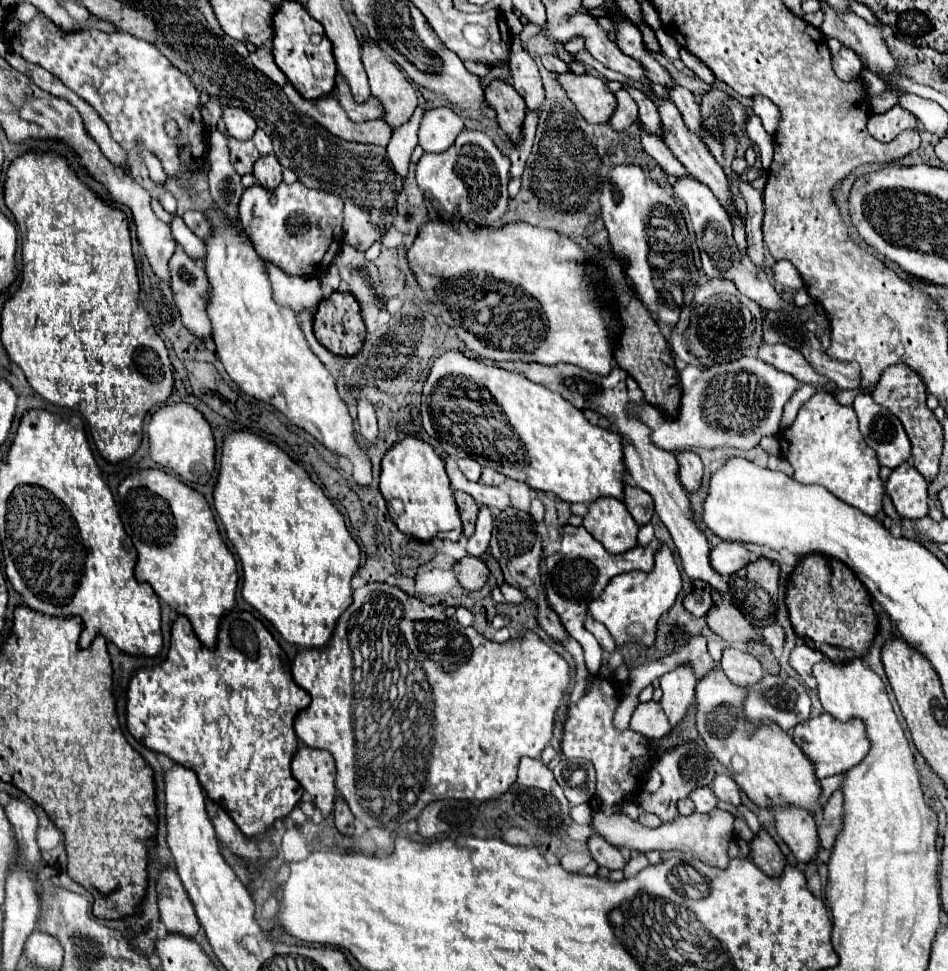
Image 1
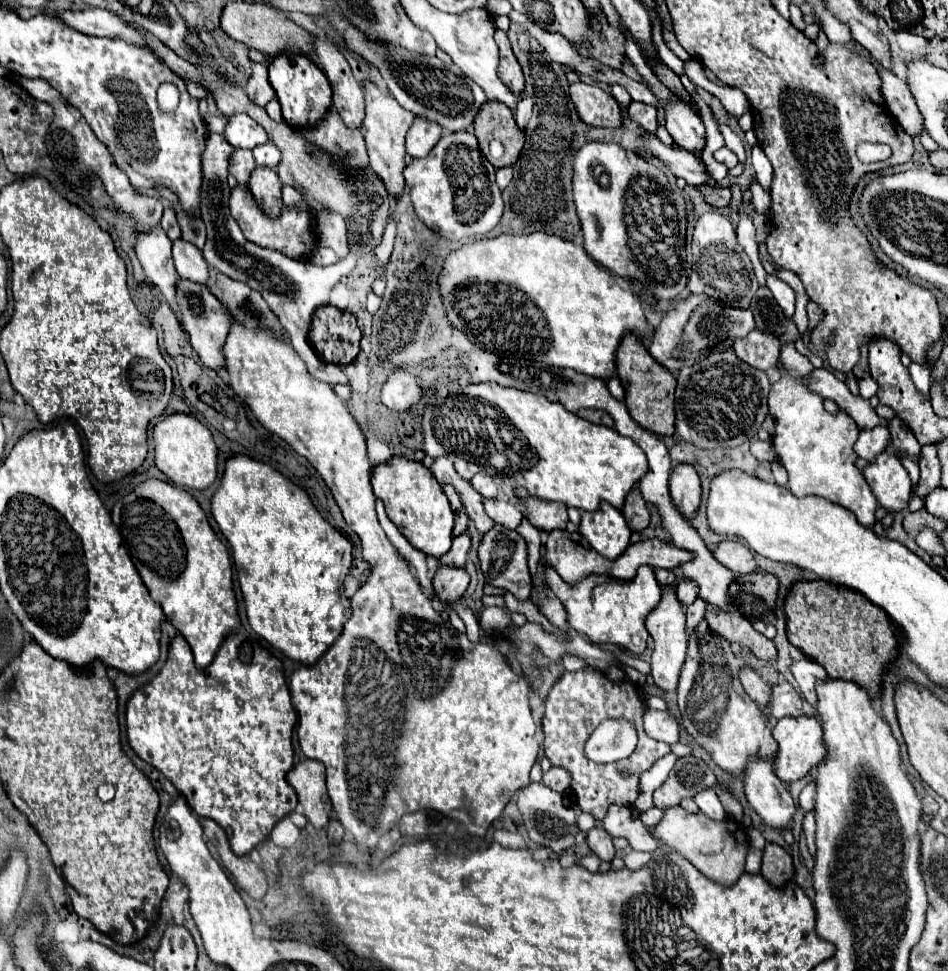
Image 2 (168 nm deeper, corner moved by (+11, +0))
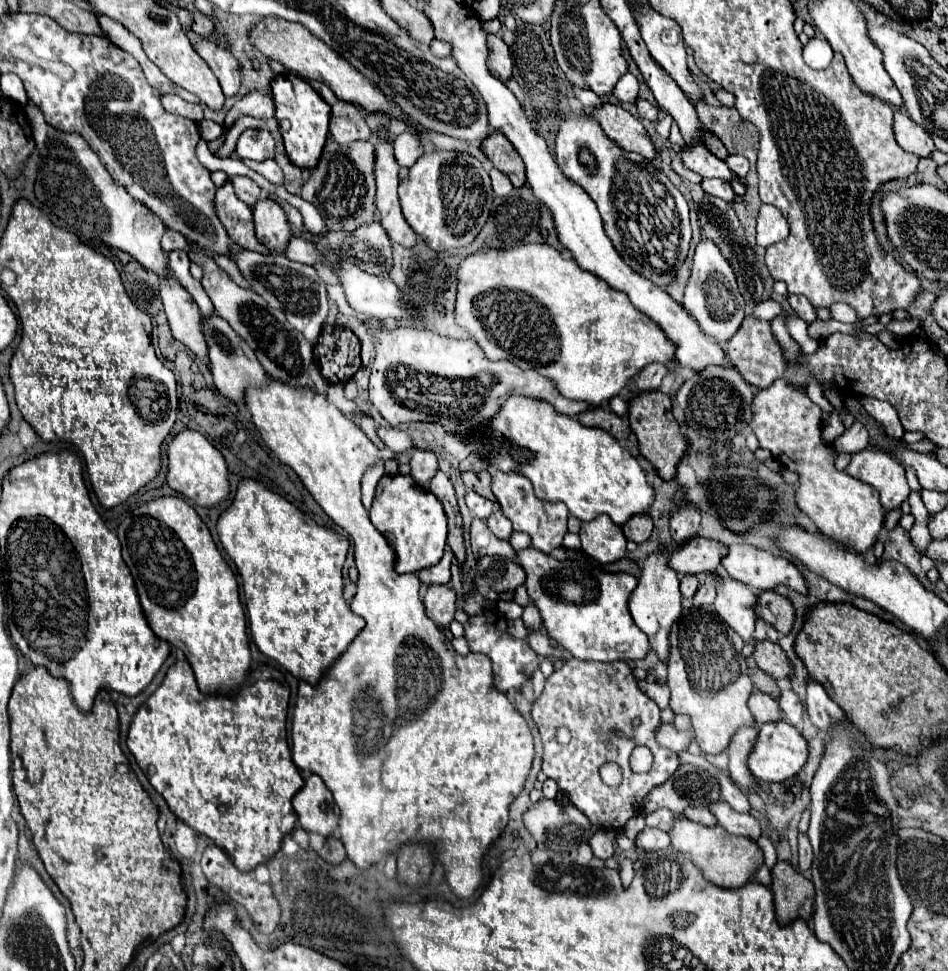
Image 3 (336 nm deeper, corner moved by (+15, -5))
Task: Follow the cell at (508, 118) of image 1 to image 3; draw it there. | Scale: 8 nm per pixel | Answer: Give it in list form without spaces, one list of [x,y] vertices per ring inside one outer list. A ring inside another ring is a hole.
[[[492,130],[488,138],[482,140],[482,152],[488,156],[492,166],[500,172],[504,172],[514,186],[522,186],[526,182],[526,172],[524,172],[524,162],[516,154],[514,146],[500,134],[500,130]]]

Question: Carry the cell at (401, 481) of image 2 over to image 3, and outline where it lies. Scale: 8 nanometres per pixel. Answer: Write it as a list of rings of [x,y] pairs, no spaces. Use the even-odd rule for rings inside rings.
[[[382,476],[370,510],[370,520],[396,550],[396,570],[400,574],[420,572],[440,562],[446,546],[448,520],[444,508],[440,506],[440,500],[424,488],[418,488],[412,476]]]

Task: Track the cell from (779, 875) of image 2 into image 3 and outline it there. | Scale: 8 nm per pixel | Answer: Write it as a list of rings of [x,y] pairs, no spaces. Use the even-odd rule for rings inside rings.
[[[782,860],[774,864],[770,874],[772,874],[770,890],[774,894],[778,922],[784,926],[796,918],[808,920],[812,916],[814,884],[808,878],[804,878],[790,862]]]

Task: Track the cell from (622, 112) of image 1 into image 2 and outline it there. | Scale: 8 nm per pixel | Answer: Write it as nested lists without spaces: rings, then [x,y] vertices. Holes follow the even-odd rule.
[[[612,85],[612,95],[614,95],[614,99],[620,103],[620,107],[622,109],[626,109],[630,103],[632,103],[632,97],[630,97],[630,93],[622,87],[622,85]]]

